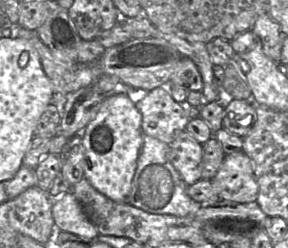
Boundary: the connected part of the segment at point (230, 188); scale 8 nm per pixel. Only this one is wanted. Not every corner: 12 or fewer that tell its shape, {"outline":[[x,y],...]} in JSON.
{"outline":[[243,150],[227,154],[210,180],[222,200],[257,200],[258,182]]}

